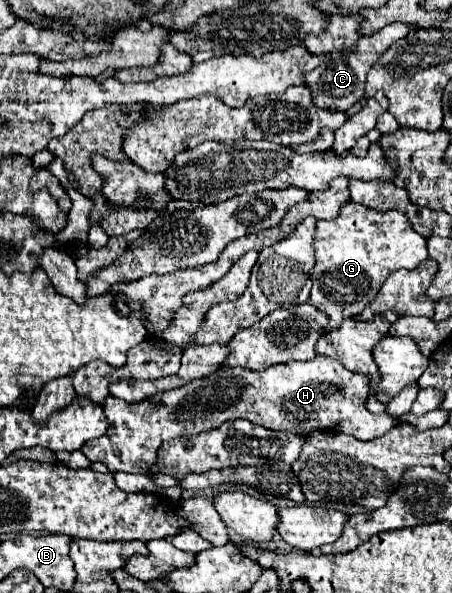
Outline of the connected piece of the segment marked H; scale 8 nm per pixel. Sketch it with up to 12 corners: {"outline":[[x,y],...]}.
{"outline":[[314,357],[220,367],[140,403],[106,397],[82,453],[148,473],[156,451],[224,421],[382,437],[366,375]]}

